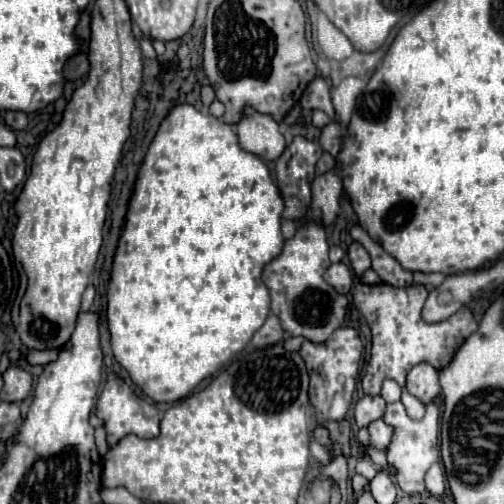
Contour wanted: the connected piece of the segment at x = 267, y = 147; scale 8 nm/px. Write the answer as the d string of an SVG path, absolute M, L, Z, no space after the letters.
M244 108L244 116L236 124L236 130L240 146L264 160L276 160L286 148L280 126L270 114L260 114L252 108Z

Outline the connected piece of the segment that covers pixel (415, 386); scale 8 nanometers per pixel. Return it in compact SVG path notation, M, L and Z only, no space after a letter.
M426 362L416 364L416 368L412 368L412 372L408 372L406 388L422 404L430 404L430 402L434 402L440 396L438 372L430 364L426 364Z

